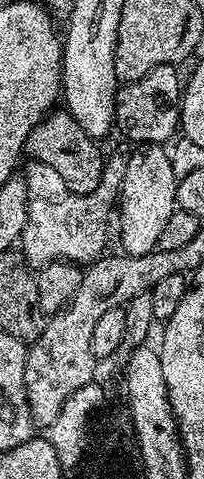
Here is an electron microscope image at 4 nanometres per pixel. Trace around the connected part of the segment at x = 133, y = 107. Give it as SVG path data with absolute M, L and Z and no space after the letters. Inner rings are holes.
M170 63L157 65L148 71L148 75L125 82L119 88L114 98L114 120L128 140L142 141L138 143L146 145L162 145L179 132L184 81L183 78L178 78L174 69L177 68Z

